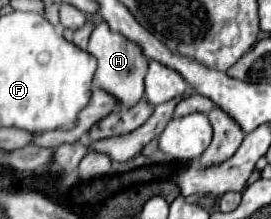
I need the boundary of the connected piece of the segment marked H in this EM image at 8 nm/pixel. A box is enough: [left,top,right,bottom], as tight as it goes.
[86,21,148,109]

